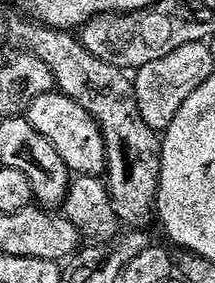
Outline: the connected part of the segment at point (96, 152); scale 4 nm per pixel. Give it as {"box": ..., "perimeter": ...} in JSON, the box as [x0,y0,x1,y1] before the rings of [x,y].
{"box":[24,89,105,176],"perimeter":[[[56,89],[47,91],[39,94],[30,103],[24,115],[34,129],[44,135],[52,143],[54,149],[58,149],[58,157],[62,157],[69,172],[76,175],[103,176],[105,174],[105,143],[102,141],[100,125],[72,98],[66,97]]]}

